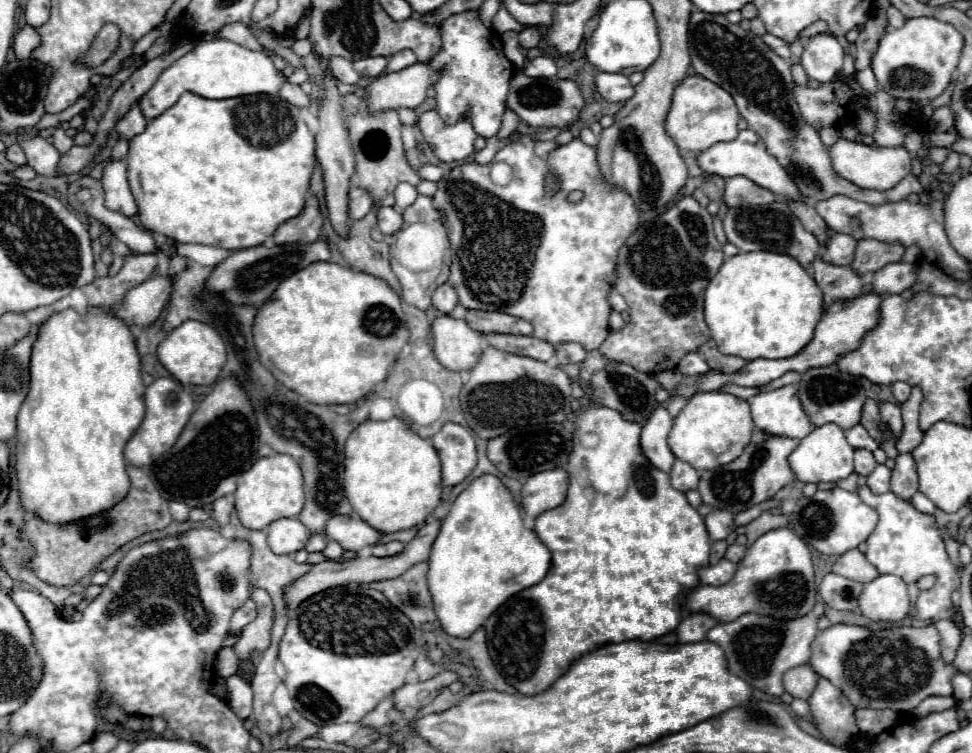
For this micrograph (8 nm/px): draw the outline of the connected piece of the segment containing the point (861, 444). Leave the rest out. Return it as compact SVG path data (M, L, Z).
M861 424L853 426L851 430L847 430L845 436L847 436L847 442L853 448L865 448L865 450L871 450L871 452L875 452L879 448L879 444L869 436L869 432Z

